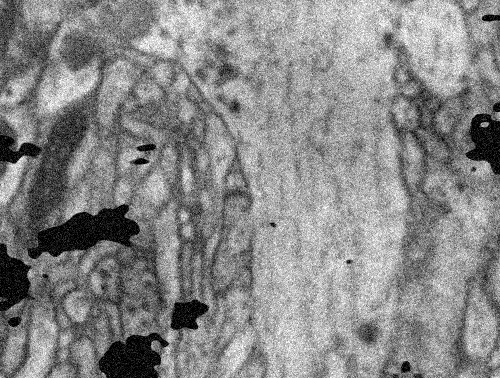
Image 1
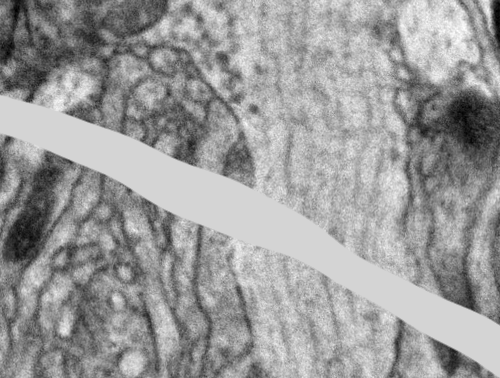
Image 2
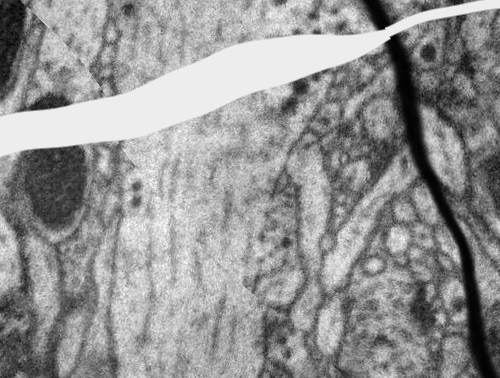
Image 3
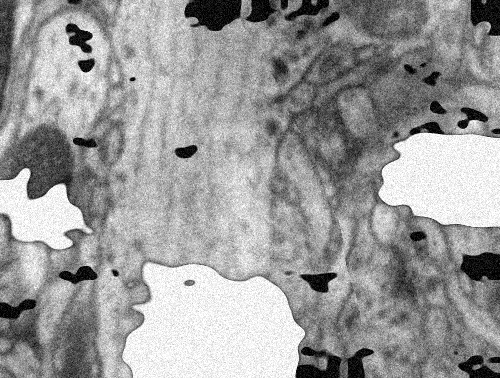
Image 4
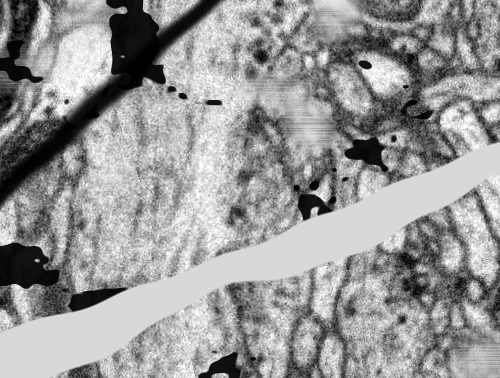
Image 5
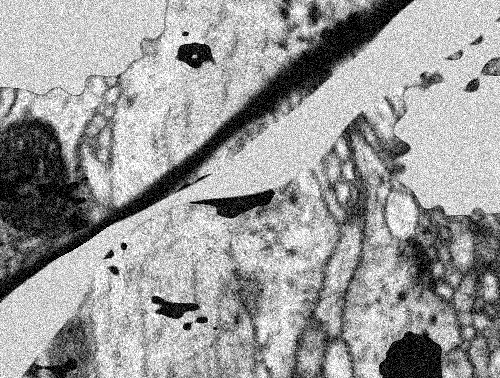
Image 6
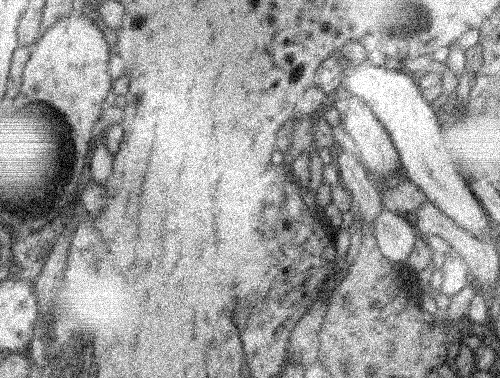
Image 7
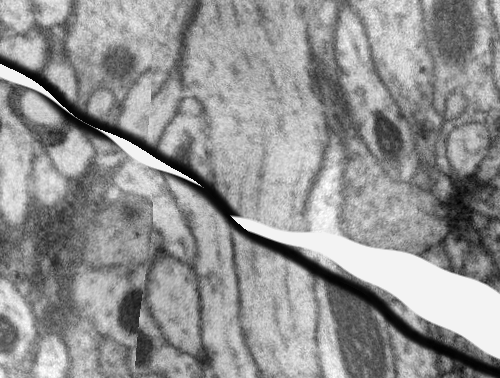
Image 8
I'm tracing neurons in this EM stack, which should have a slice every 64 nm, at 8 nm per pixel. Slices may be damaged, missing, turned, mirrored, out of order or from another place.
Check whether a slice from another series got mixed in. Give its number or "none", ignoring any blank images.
8

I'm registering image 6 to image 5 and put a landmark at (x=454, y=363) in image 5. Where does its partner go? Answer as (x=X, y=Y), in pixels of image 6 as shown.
(x=475, y=365)

